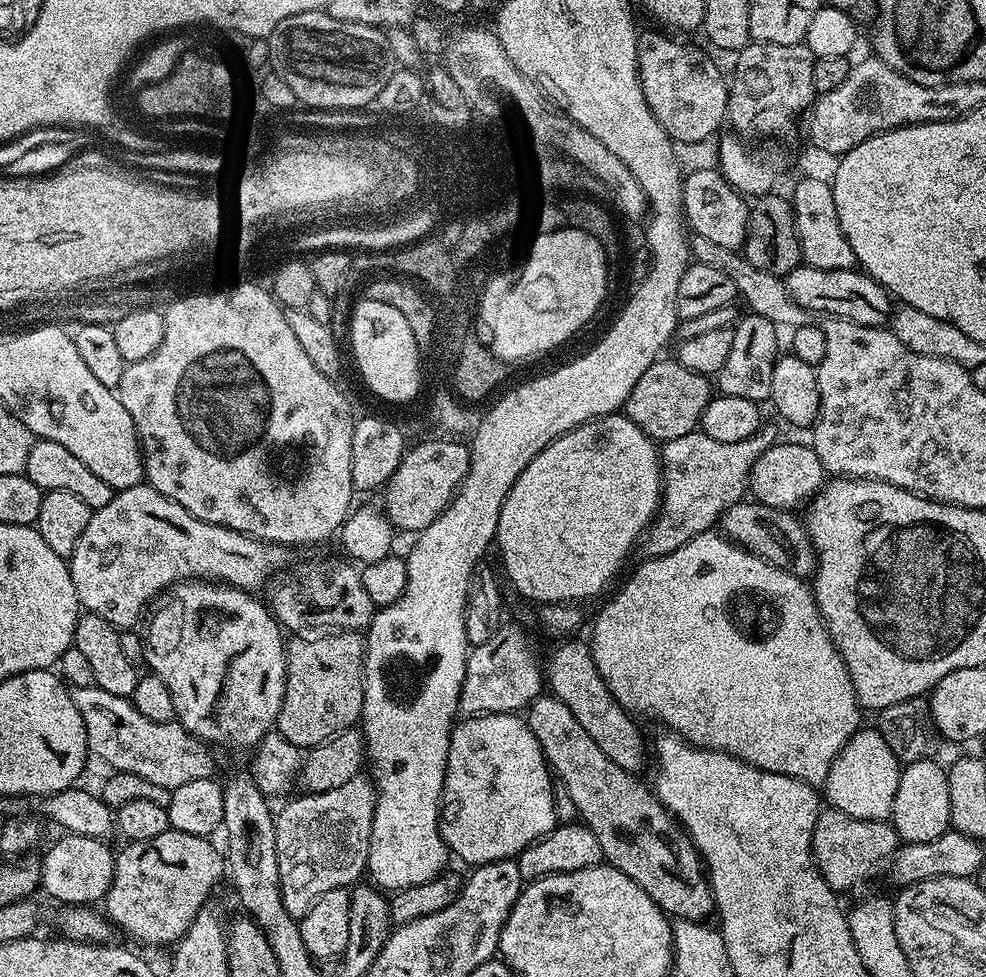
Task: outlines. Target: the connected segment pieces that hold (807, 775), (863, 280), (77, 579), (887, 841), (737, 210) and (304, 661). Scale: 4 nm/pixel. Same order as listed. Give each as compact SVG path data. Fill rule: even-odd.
M716 530L703 532L687 542L681 542L678 550L674 550L670 554L644 558L641 561L641 564L633 570L632 577L621 586L620 593L597 614L596 621L592 624L590 647L594 666L598 666L598 674L602 674L613 698L624 707L625 712L635 714L637 717L645 716L648 720L657 720L658 723L665 724L668 727L665 729L669 733L682 737L695 748L729 752L731 756L736 756L742 762L753 764L754 767L767 772L786 774L790 778L798 778L813 786L823 785L837 754L862 728L862 722L860 722L862 709L856 700L846 666L842 662L838 650L832 644L832 635L826 630L824 619L820 617L813 589L809 585L807 588L804 585L807 583L801 577L758 558L754 553L741 548L739 544L735 544L733 540ZM739 592L761 592L762 595L772 599L772 604L776 607L777 614L780 615L780 621L777 622L772 636L766 637L764 641L747 640L739 632L741 629L737 627L734 620L734 625L732 625L732 620L728 617L728 612L724 607L731 602L732 596L738 595Z
M801 266L783 277L783 281L790 298L813 314L835 316L871 328L883 328L894 312L894 300L890 293L860 270L818 270Z
M147 482L135 484L132 488L119 489L113 495L110 502L106 502L106 506L95 509L90 518L90 522L86 526L86 530L82 530L82 538L78 538L78 546L72 551L70 557L70 567L72 569L72 577L74 578L74 590L80 599L81 609L98 614L102 618L106 618L106 622L110 622L115 628L128 630L133 627L132 624L140 615L145 615L146 609L155 601L161 592L165 592L167 588L174 584L179 584L185 580L201 579L205 582L219 582L222 584L230 584L233 588L242 588L246 592L255 593L256 588L260 588L269 583L281 570L287 569L289 549L282 544L270 544L267 540L259 540L253 536L242 534L238 530L230 530L226 526L218 526L210 522L202 522L198 518L194 518L194 514L190 514L190 510L186 510L182 506L178 506L178 502L174 502L170 498L163 496L157 488L153 488Z
M831 806L821 811L812 835L812 858L816 868L837 894L874 879L879 872L887 873L897 847L896 830L888 820L863 821Z
M696 168L684 176L684 218L693 233L718 246L726 246L731 252L743 249L748 229L750 204L734 186L717 170Z
M336 630L331 634L320 634L317 640L296 640L287 645L286 690L282 706L278 710L274 728L294 747L311 750L333 740L342 732L353 727L360 720L362 698L364 697L364 641L359 631Z

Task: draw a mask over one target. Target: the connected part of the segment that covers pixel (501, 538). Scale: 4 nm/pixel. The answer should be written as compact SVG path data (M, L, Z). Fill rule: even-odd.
M613 414L601 416L599 420L592 420L589 424L578 426L565 436L560 436L546 450L542 450L518 474L518 482L506 494L502 502L502 510L498 514L498 530L496 531L495 547L500 547L500 560L504 563L504 572L508 580L528 600L537 600L537 605L546 604L576 604L580 600L592 600L604 592L604 587L619 574L632 552L632 547L641 543L642 537L652 527L656 513L660 510L660 498L662 495L662 469L660 466L660 454L657 441L651 440L645 432L633 422L627 414Z

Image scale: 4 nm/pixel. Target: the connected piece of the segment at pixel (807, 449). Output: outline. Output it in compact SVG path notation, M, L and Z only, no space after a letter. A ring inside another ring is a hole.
M774 442L754 462L750 481L750 496L757 504L765 504L771 508L796 510L807 505L812 497L824 487L826 473L822 462L818 462L818 454L811 443L780 444Z

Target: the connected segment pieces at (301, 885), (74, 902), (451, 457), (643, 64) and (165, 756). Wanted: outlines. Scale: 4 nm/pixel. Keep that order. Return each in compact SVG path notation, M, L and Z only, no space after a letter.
M364 774L334 786L334 790L303 795L274 816L282 902L289 914L297 918L305 916L326 890L348 888L360 875L365 875L376 805L375 787Z
M71 834L61 835L61 840L56 840L52 845L48 848L48 853L45 856L42 856L40 860L40 888L42 892L45 892L48 896L53 896L56 900L61 900L59 903L64 906L96 906L101 903L104 899L104 895L108 893L110 890L110 882L112 881L112 875L114 874L114 866L116 865L116 861L114 859L113 849L108 849L109 846L103 840L95 840L94 838L90 838L89 836L73 836Z
M446 438L450 440L424 440L421 444L416 444L407 449L402 458L402 462L398 466L398 470L394 470L394 474L388 479L386 487L383 489L384 504L383 511L392 522L393 529L404 532L412 532L411 534L419 534L424 531L426 526L430 526L430 522L434 522L442 514L442 510L448 508L449 502L456 495L456 489L466 478L468 473L468 458L470 448L467 443L459 444L456 438Z
M648 32L639 37L640 74L644 93L652 105L652 112L660 120L677 145L700 144L715 137L728 114L728 86L726 76L704 52L687 48L660 32Z
M72 688L72 701L82 714L86 726L88 750L93 757L105 760L109 769L138 774L158 786L173 789L212 776L213 749L196 736L190 735L178 722L150 722L132 705L131 699L118 694L106 694L97 688Z

